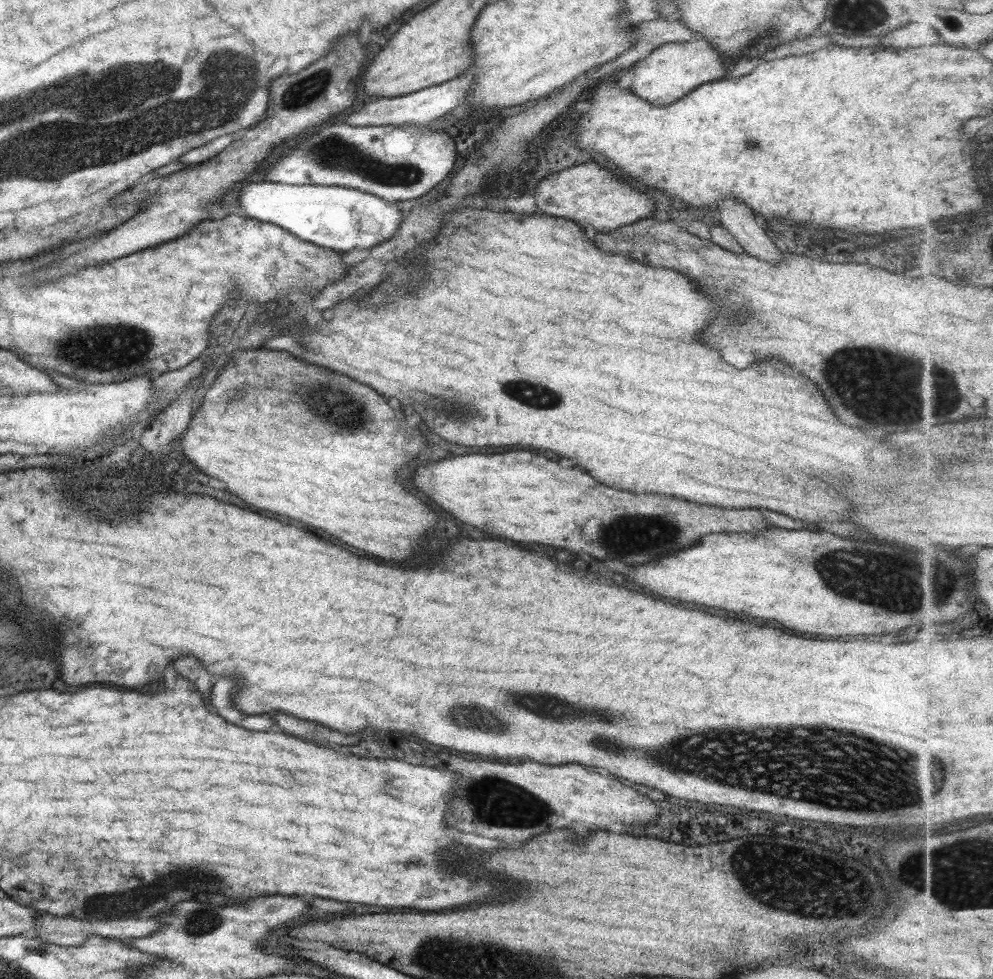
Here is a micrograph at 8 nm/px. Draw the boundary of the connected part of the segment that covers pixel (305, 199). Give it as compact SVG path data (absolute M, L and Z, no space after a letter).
M263 180L245 182L237 190L239 213L243 216L274 224L303 242L331 250L371 248L386 241L403 220L403 216L397 214L397 208L385 204L381 198L341 186L295 186Z

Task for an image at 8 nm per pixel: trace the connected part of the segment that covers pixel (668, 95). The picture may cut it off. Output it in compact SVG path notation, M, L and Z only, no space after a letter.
M699 34L689 41L666 42L631 66L633 78L628 86L635 96L655 106L671 104L700 84L725 78L720 54Z

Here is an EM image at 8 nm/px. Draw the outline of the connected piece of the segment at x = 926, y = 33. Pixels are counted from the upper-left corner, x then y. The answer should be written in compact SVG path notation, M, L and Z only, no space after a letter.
M918 21L906 23L907 28L893 30L885 36L885 44L891 48L915 48L915 46L935 46L935 44L945 44L945 40L939 36L939 32L931 26L925 28L927 24Z

